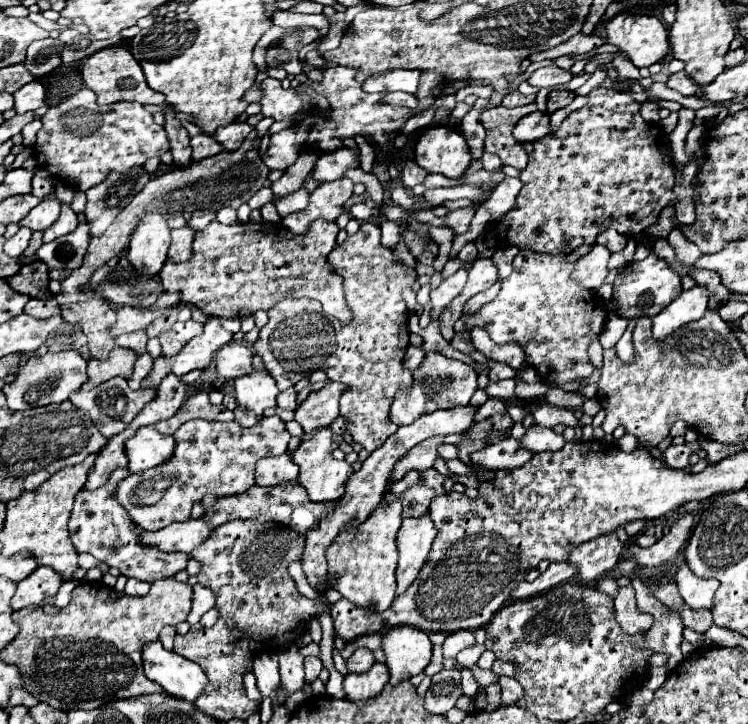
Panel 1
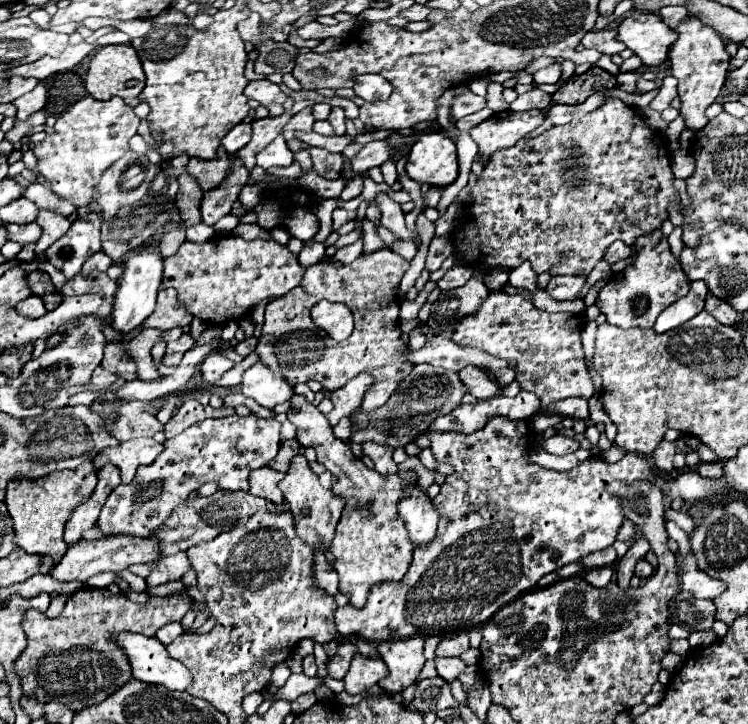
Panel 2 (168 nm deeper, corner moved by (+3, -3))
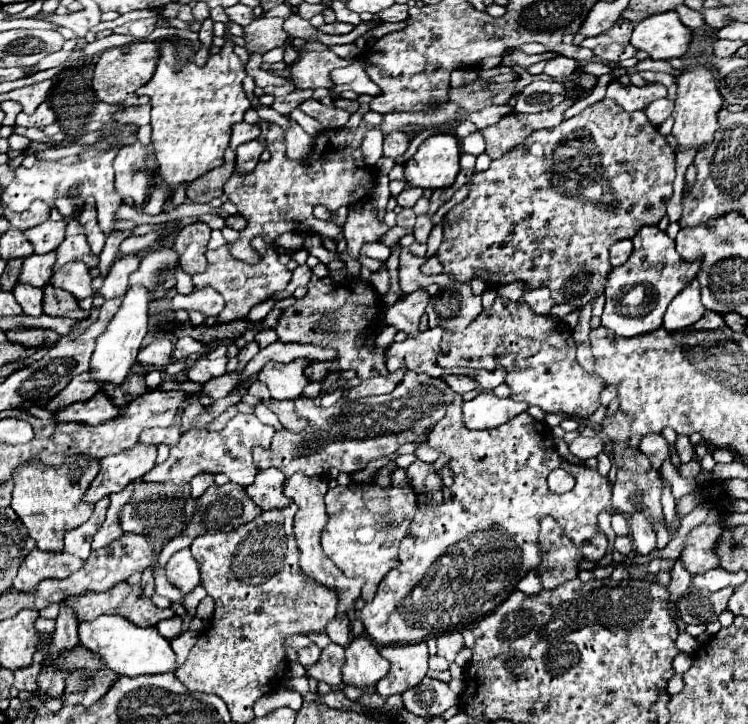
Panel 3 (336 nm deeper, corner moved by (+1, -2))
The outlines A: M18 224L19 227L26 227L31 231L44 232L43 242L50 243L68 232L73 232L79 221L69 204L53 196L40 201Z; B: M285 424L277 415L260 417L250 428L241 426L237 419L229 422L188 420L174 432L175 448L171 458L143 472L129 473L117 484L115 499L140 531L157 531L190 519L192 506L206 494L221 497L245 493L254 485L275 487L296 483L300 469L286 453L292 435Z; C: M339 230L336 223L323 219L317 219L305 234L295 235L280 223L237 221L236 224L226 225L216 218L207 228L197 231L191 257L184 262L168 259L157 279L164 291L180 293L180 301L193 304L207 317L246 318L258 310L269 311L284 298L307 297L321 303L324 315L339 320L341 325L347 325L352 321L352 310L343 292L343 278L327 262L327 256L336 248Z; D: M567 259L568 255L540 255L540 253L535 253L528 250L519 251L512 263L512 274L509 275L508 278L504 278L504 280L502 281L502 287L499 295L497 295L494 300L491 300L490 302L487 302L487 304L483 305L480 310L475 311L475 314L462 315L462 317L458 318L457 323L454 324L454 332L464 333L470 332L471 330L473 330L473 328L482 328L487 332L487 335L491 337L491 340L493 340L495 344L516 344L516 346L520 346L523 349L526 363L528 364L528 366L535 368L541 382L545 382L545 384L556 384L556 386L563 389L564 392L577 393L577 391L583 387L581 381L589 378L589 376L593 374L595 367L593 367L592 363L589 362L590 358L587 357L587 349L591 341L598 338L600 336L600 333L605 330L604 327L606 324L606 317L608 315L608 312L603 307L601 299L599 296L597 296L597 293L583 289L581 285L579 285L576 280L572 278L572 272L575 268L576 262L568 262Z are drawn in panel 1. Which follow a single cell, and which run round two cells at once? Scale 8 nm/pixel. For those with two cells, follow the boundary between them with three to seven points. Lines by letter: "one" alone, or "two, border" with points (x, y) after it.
A: two, border (60, 201), (58, 216), (43, 231)
B: two, border (285, 453), (263, 457), (256, 463), (253, 474), (255, 484)
C: one
D: one

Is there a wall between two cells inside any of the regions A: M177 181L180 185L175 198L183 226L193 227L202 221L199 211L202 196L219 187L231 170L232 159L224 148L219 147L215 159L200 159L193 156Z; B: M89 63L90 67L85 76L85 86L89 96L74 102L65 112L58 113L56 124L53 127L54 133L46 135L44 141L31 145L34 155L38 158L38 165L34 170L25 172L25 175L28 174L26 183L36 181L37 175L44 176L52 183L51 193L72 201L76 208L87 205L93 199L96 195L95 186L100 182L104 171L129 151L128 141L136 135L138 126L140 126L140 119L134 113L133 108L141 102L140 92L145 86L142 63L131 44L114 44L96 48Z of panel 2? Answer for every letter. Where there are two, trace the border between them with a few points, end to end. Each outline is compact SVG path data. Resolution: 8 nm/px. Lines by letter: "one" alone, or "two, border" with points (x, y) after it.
A: two, border (187, 165), (187, 171), (205, 191)
B: two, border (89, 96), (98, 100), (108, 100), (117, 95), (133, 107)

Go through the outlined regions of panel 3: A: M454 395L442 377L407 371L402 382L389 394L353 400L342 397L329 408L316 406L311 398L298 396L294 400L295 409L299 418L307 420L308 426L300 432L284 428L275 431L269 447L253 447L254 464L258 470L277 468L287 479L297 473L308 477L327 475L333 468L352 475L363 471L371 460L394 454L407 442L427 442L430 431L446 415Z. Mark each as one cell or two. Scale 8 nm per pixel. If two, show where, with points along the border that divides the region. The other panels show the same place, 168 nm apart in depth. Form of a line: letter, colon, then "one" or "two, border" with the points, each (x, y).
A: one

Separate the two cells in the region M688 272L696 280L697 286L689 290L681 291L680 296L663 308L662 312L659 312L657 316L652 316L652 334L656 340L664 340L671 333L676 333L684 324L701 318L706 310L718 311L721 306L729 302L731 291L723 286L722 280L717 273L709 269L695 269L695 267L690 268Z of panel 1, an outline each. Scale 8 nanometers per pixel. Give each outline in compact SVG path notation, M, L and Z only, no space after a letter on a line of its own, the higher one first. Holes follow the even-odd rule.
M695 267L690 268L688 272L696 280L697 285L705 285L708 289L708 310L718 311L721 306L729 302L731 291L723 286L717 273L709 269L695 269Z
M697 285L681 291L680 296L663 308L657 316L652 316L652 334L656 340L664 340L676 333L684 324L695 321L708 310L709 291L705 285Z

